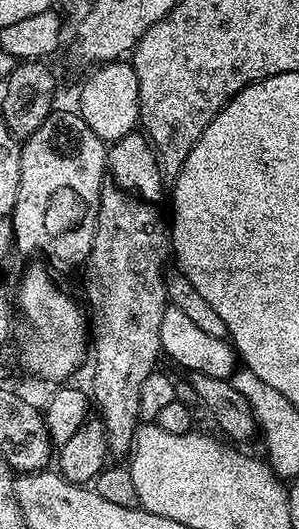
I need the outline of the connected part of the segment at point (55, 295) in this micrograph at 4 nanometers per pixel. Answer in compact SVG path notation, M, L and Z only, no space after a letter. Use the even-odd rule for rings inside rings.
M31 269L23 277L17 309L31 324L31 342L23 349L23 365L35 377L63 383L89 353L89 321L67 293L62 293L41 269Z

